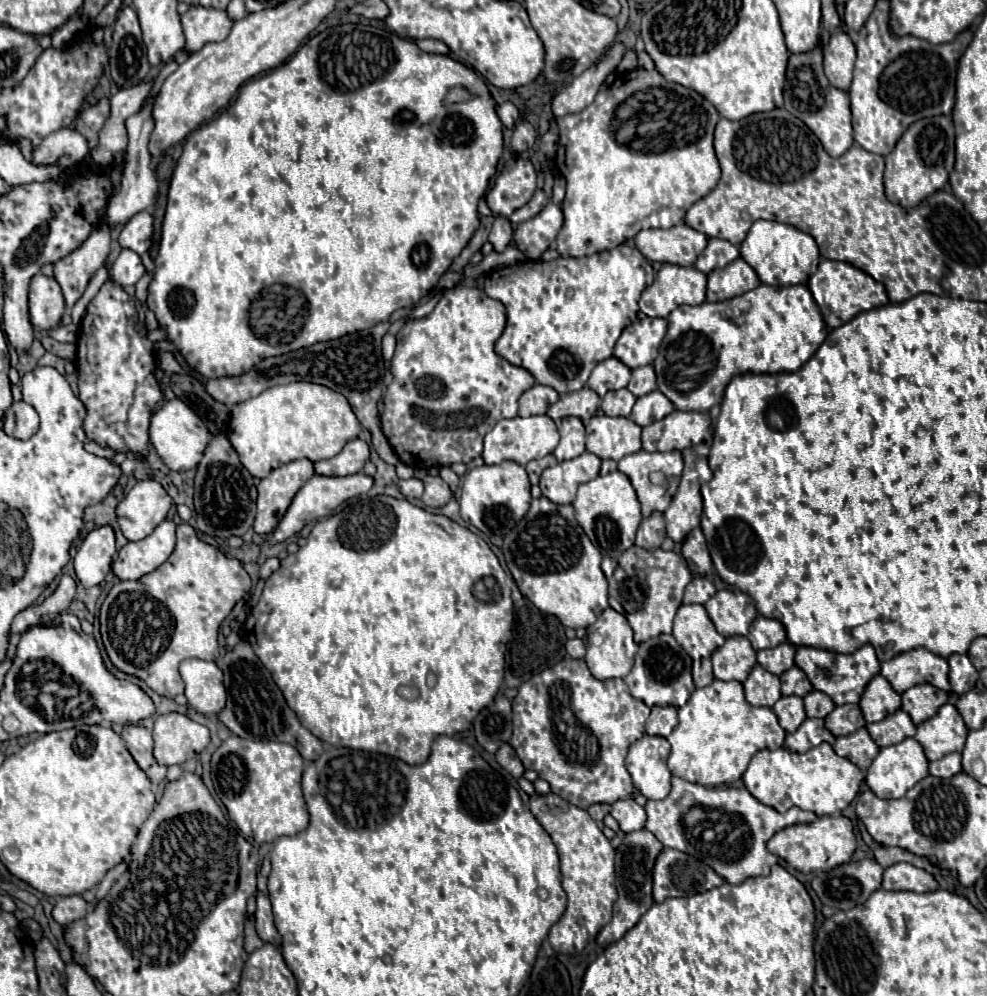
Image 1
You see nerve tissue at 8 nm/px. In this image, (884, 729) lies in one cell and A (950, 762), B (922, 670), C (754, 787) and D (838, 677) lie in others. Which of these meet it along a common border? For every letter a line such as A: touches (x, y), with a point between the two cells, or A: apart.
A: apart
B: apart
C: apart
D: apart

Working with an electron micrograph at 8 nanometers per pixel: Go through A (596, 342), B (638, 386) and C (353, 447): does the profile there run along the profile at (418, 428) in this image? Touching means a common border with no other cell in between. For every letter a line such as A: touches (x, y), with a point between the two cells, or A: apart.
A: touches (501, 335)
B: apart
C: apart

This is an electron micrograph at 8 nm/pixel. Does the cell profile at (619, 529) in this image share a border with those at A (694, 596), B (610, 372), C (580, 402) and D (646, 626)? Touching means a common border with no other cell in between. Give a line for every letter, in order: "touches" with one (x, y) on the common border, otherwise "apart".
A: apart
B: apart
C: apart
D: touches (625, 551)

